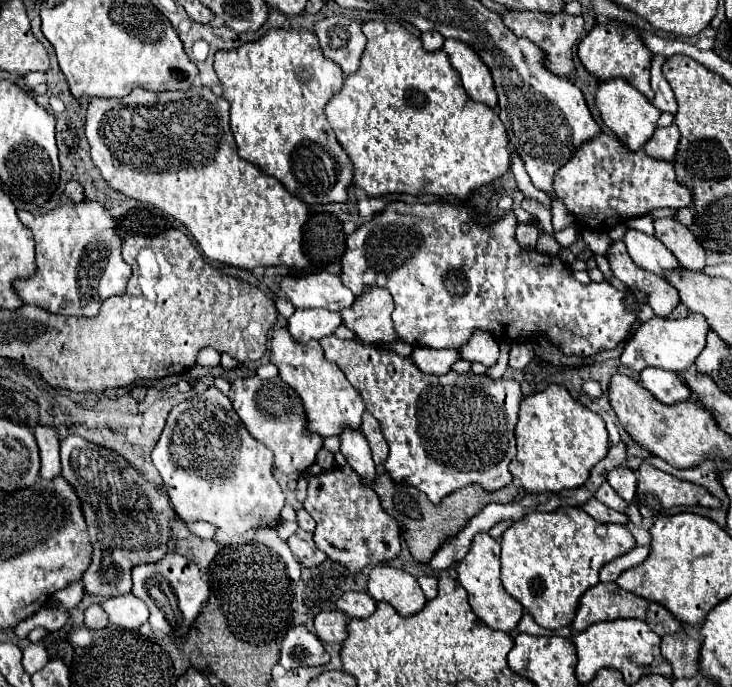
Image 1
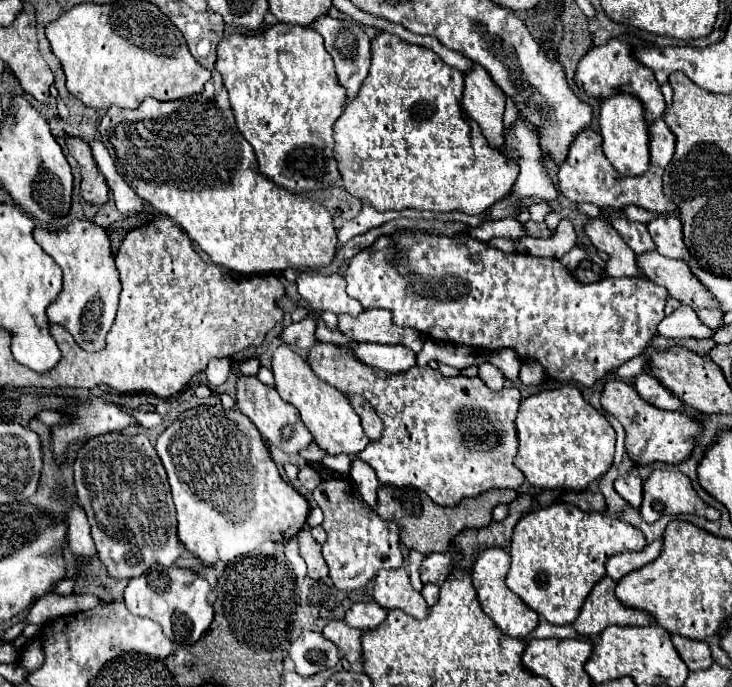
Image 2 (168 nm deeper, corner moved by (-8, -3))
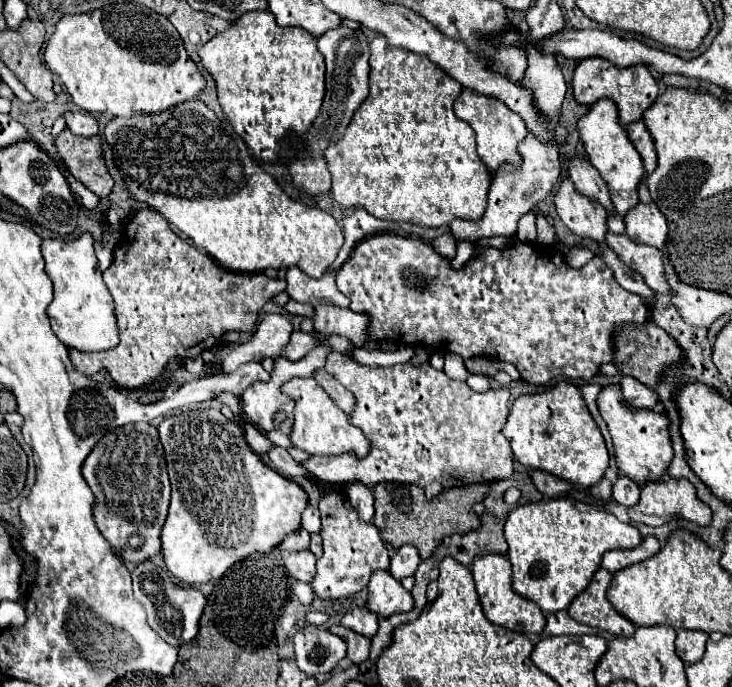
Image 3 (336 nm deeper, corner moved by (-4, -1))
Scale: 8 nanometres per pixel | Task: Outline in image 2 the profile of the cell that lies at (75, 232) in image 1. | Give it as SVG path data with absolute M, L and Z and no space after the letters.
M75 220L67 228L59 232L35 230L33 232L37 244L57 262L63 270L63 290L47 308L47 318L51 324L59 324L71 332L75 342L87 352L103 350L105 336L113 324L121 282L115 268L115 260L111 256L111 244L107 232L89 220Z

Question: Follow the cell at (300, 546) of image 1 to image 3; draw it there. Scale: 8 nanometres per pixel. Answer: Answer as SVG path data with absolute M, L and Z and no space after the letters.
M311 550L291 552L285 558L285 568L289 570L289 574L293 578L303 580L303 582L311 582L315 578L315 556Z

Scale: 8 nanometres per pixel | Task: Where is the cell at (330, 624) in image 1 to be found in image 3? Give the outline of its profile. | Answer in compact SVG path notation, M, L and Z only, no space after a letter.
M333 624L329 626L329 632L337 634L339 638L345 640L347 644L347 658L353 662L353 664L359 664L359 662L365 662L367 656L369 656L369 646L371 646L371 640L355 634L353 630L347 630L345 626L341 624Z

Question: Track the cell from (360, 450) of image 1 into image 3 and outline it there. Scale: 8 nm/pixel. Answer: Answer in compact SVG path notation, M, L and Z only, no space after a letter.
M351 482L347 488L347 496L363 522L373 520L373 492L363 482Z

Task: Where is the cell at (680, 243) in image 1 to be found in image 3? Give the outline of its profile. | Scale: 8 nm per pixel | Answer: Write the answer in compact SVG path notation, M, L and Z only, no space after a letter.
M637 204L625 216L625 234L639 244L663 250L667 244L667 230L667 220L659 214L655 204Z

